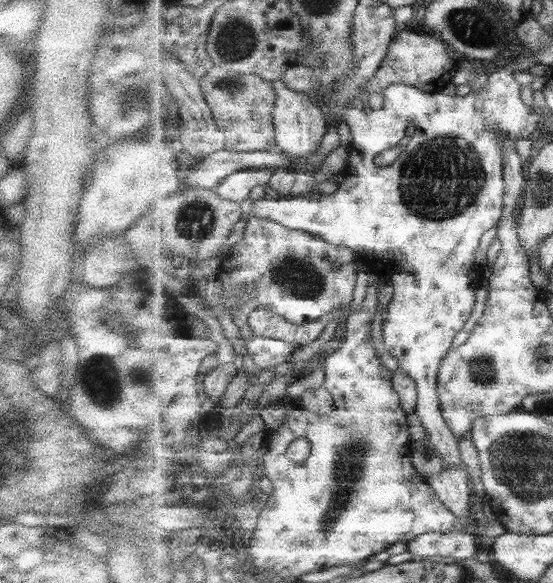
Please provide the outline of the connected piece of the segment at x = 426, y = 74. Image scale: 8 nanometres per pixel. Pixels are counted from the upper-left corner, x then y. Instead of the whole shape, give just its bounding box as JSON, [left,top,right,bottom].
[365,27,459,95]

